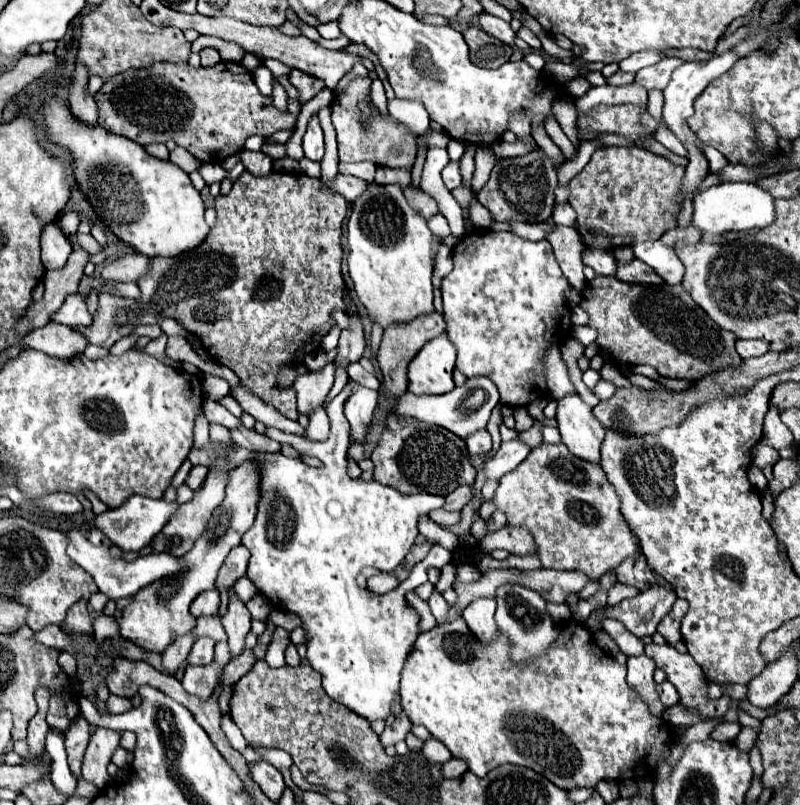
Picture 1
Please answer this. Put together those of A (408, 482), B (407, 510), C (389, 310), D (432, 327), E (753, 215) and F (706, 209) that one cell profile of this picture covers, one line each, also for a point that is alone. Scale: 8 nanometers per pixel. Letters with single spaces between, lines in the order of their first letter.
A
B
C
D
E F

